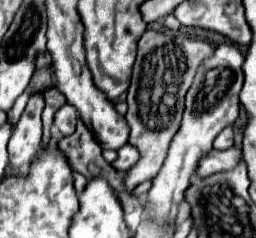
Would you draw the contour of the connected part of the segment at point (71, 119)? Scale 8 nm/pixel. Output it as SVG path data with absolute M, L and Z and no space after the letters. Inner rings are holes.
M71 104L61 106L55 114L55 126L61 130L61 134L65 134L65 136L73 134L75 124L77 124L77 108Z

